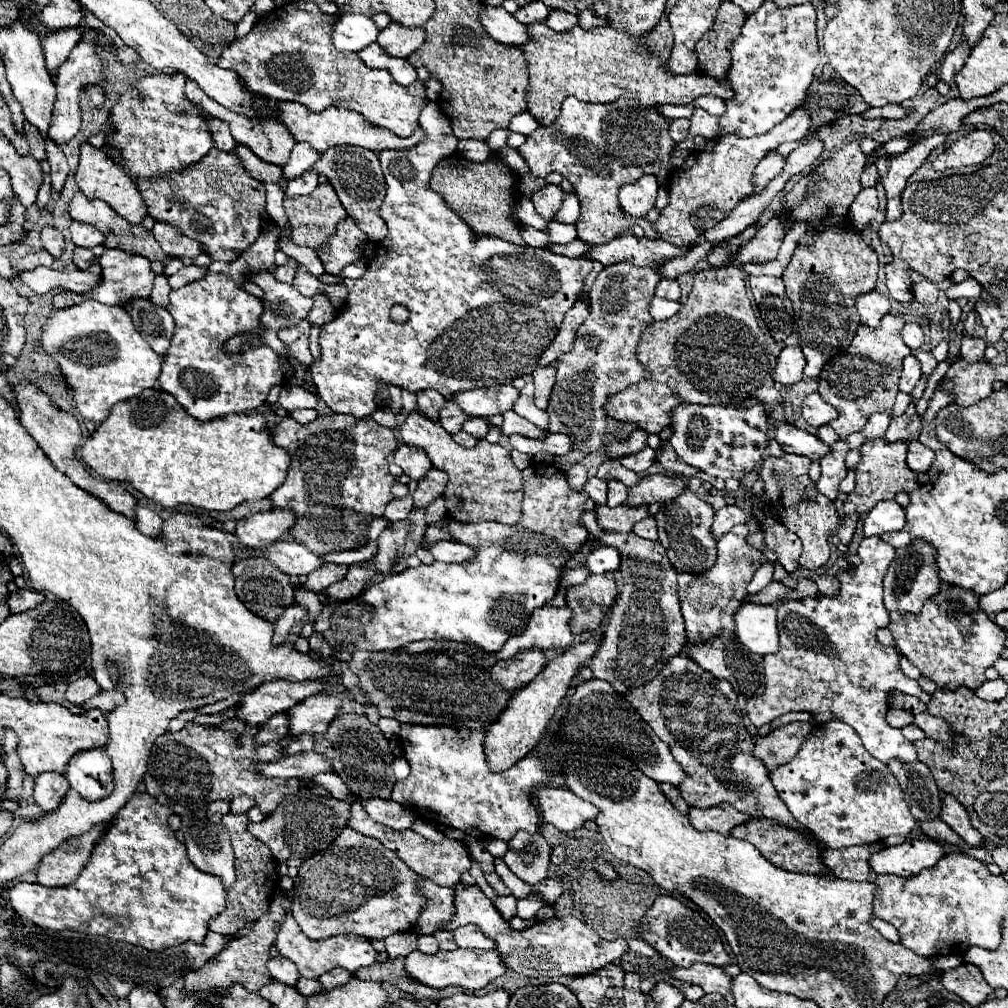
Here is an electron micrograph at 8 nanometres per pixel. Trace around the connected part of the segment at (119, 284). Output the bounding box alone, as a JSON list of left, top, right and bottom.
[84,249,154,305]

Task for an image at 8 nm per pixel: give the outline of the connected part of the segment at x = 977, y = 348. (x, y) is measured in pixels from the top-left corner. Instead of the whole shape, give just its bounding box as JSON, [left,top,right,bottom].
[960,337,986,361]

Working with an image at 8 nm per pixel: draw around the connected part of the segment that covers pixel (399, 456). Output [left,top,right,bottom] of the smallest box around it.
[394,445,430,479]

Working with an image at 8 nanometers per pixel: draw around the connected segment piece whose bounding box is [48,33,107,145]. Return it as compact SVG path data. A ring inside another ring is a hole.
M84 33L80 43L74 47L70 57L66 59L66 63L56 71L54 85L56 85L58 95L56 95L56 103L54 103L54 111L52 111L52 123L50 123L50 129L48 129L48 137L52 141L56 141L58 145L70 141L78 133L78 129L80 129L80 107L78 107L80 89L86 84L107 87L107 81L103 76L106 67L94 53L94 37L96 37L94 33Z

